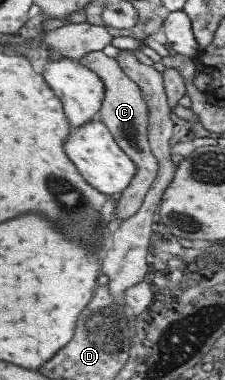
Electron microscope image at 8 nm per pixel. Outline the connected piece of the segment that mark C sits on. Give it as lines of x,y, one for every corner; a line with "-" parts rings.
102,51
90,52
82,60
82,65
88,69
95,70
103,78
107,86
107,95
103,103
103,109
98,118
110,129
118,145
130,156
130,159
137,165
138,173
132,179
130,187
121,194
119,205
116,208
115,216
126,220
134,216
142,207
142,202
146,199
146,194
150,191
150,186
156,179
158,164
156,156
152,153
150,135
150,108
148,102
142,94
140,86
134,82
124,71
119,61
112,57
106,57

